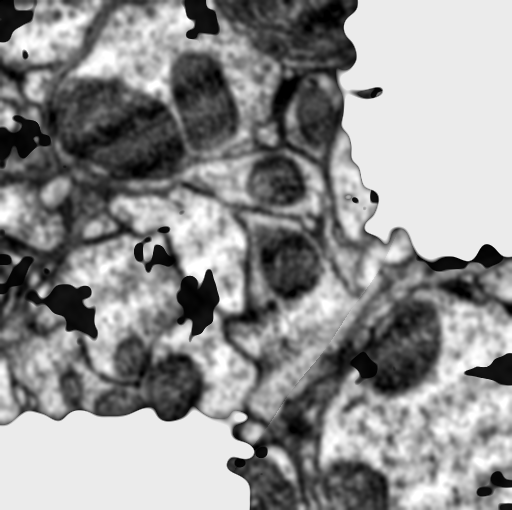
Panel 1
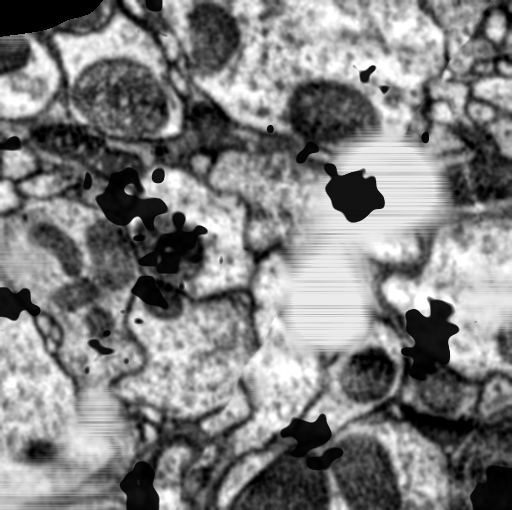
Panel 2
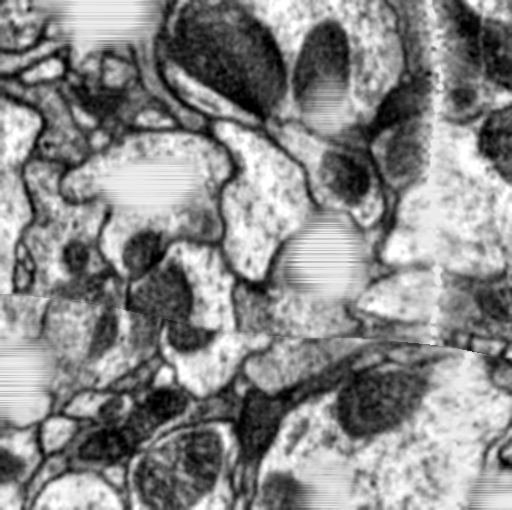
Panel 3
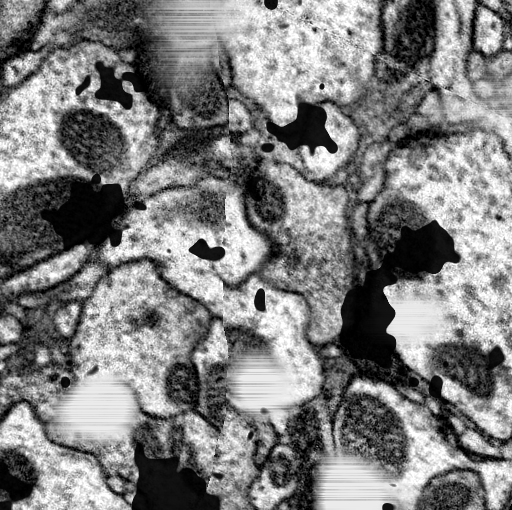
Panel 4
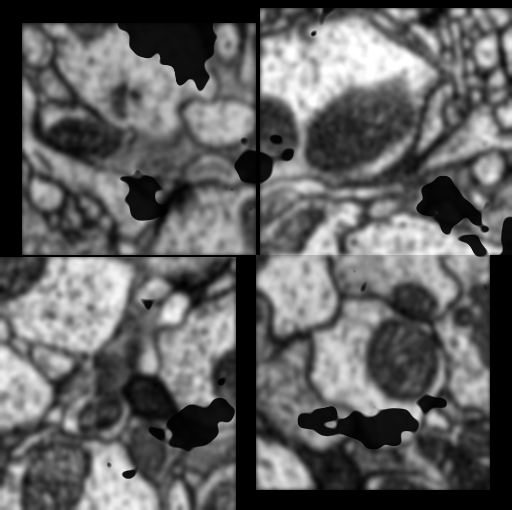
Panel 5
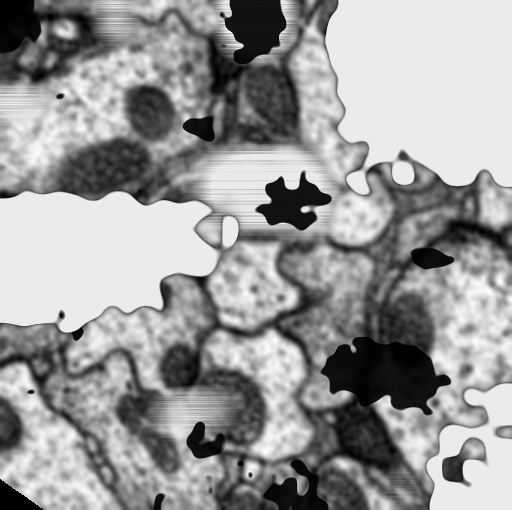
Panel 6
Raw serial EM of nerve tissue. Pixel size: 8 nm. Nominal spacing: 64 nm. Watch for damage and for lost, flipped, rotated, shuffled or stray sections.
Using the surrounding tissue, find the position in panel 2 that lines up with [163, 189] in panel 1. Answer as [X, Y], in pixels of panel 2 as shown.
[276, 443]

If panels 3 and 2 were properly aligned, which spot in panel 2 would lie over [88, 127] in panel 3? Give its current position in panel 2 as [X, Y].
[154, 433]

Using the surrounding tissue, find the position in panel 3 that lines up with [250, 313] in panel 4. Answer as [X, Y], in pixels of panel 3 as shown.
[205, 298]

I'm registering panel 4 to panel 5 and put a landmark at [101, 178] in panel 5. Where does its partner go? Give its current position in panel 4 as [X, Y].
[444, 61]

